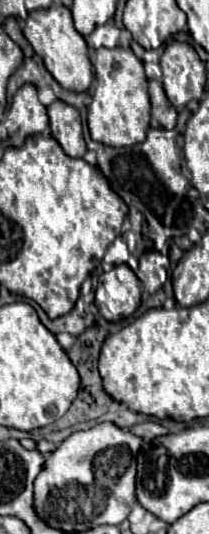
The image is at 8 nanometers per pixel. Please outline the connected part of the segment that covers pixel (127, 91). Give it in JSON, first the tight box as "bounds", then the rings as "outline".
{"bounds":[88,48,150,148],"outline":[[[98,48],[96,50],[96,90],[88,106],[88,130],[94,142],[122,148],[144,142],[150,128],[150,100],[148,80],[142,62],[130,48]]]}

